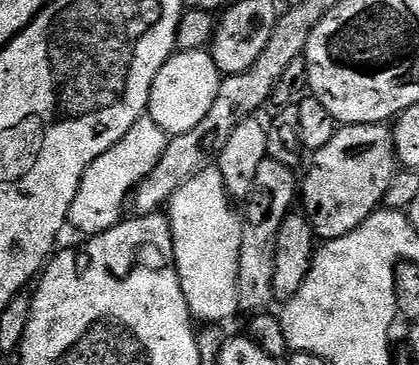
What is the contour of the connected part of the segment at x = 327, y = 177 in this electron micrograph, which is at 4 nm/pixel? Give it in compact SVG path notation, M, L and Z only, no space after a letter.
M348 124L335 131L332 142L320 151L313 153L314 160L305 169L306 180L300 184L300 204L310 219L314 235L325 242L344 238L356 226L360 226L372 213L379 211L382 199L390 192L394 184L394 171L399 171L398 151L394 149L394 134L386 124Z

